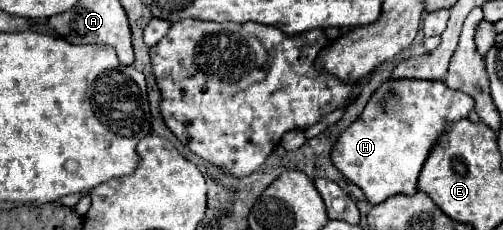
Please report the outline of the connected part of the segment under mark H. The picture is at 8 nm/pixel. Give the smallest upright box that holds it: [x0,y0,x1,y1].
[332,79,474,205]

